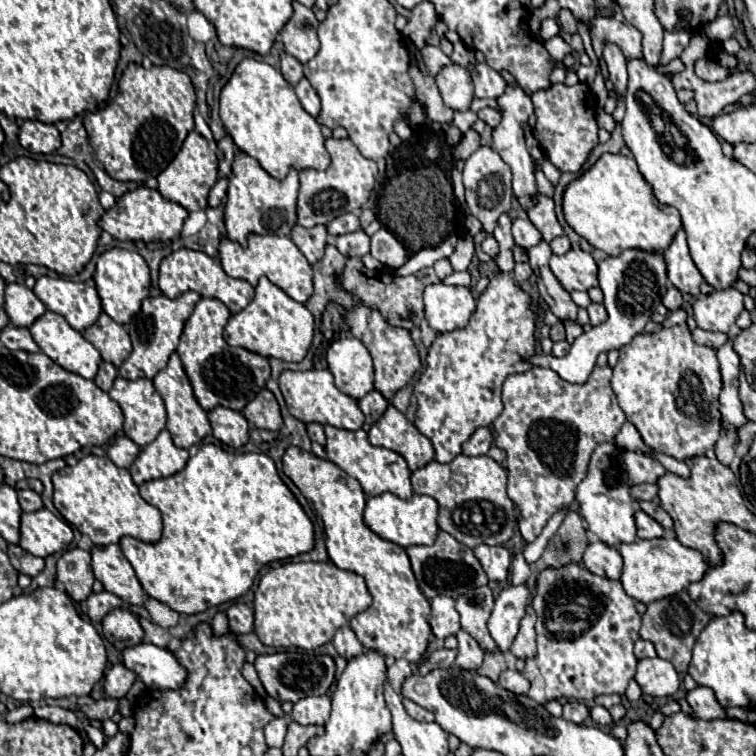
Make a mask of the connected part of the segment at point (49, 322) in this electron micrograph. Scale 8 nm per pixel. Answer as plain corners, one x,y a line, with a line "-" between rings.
47,310
43,316
39,316
31,326
29,326
29,332
33,336
33,340
37,342
37,346
41,348
41,352
45,352
53,362
57,362
61,368
73,372
73,374
79,374
83,378
95,378
97,374
97,368
101,364
101,354
99,350
87,342
77,330
73,330
67,320
61,316
61,314
55,314
51,310

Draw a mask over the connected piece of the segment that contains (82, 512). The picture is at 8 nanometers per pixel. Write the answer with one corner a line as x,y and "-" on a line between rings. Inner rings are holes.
89,454
81,458
75,466
65,466
63,470
57,470
53,474
53,504
59,510
59,514
73,524
81,534
89,536
95,546
107,546
107,544
117,544
121,536
133,536
143,542
157,542
161,538
161,512
145,502
139,496
139,488
131,480
131,474
127,468
115,466
107,456
95,456

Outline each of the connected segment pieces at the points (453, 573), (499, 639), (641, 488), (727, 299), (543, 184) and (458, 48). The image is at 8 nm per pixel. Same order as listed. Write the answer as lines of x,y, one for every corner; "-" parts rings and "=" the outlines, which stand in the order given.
437,532
437,540
431,546
409,546
407,556
411,558
411,568
413,574
419,582
419,588
423,590
425,598
431,600
435,596
451,596
457,598
461,596
467,588
473,586
485,586
487,576
475,558
471,548
465,548
465,544
457,542
451,534
447,532
=
509,586
501,590
495,600
495,608
487,620
487,628
499,648
499,652
507,652
517,636
519,620
525,616
525,608
529,604
527,586
=
637,484
629,488
633,500
657,500
657,486
655,484
=
735,288
713,292
707,296
701,294
693,304
693,318
695,318
697,326
703,330
709,330
709,332
731,332
735,326
735,320
741,312
743,312
743,294
737,292
=
537,162
537,166
535,166
535,178
537,178
537,186
539,186
539,192
545,196
551,196
553,194
553,186
551,186
551,182
545,178
545,174
541,172
541,168
539,168
539,162
=
461,40
453,44
453,54
451,54
451,62
461,64
461,66
469,66
475,62
475,54
471,48
467,48

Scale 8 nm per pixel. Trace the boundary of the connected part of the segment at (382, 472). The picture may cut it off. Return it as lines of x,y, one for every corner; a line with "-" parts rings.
325,426
325,434
327,434
327,444
325,444
325,452
327,458
331,462
335,462
339,468
343,468
349,476
357,478
363,486
365,496
379,496
383,492
391,492
399,498
411,498
413,496
413,488
411,488
411,470
405,462
405,458
393,450
387,448
377,448
369,444
367,432
365,430
341,430
335,426

